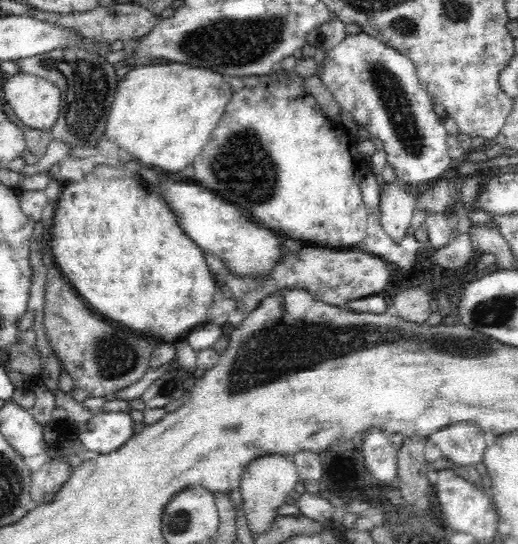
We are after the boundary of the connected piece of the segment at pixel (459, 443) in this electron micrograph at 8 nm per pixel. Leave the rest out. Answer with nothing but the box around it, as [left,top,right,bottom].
[430,421,490,466]

